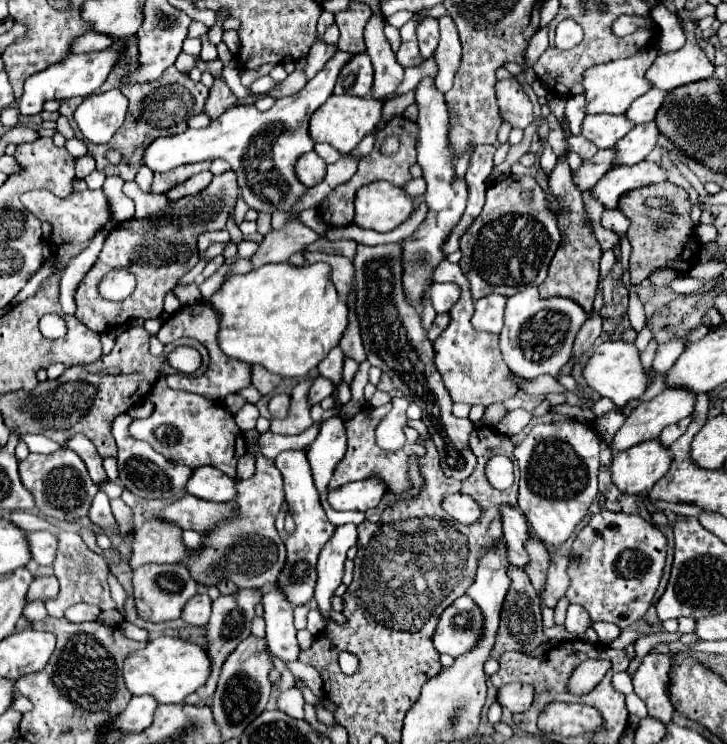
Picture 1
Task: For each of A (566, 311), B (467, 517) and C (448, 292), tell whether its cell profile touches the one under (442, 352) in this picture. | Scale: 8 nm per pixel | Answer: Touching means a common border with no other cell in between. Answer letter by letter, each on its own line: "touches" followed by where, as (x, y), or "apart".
A: touches (502, 355)
B: apart
C: touches (454, 284)

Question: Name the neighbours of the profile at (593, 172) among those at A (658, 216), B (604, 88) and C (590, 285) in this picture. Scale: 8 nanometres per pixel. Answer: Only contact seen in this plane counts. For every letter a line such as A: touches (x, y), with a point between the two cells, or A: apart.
A: apart
B: apart
C: touches (573, 183)

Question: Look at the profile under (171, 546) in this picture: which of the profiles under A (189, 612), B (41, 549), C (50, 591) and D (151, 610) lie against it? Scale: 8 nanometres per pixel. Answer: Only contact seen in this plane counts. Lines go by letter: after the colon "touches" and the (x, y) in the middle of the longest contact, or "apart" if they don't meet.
A: apart
B: apart
C: apart
D: touches (157, 563)

